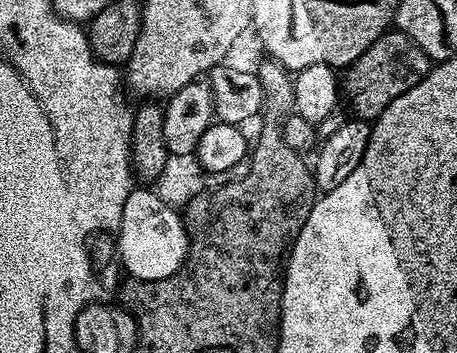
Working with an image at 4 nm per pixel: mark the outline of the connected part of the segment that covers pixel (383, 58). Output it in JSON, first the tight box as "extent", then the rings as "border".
{"extent":[342,30,430,122],"border":[[[395,30],[385,32],[355,62],[348,65],[343,73],[342,92],[346,100],[348,96],[349,102],[352,103],[351,115],[357,120],[375,122],[382,114],[382,110],[386,110],[386,106],[394,102],[394,98],[418,86],[418,82],[426,78],[429,70],[430,61],[422,46],[418,46],[401,32]]]}

